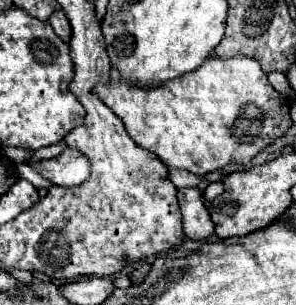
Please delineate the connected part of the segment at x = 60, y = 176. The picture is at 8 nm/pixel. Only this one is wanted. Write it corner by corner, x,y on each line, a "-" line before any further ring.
66,148
60,156
32,164
44,178
56,186
80,186
90,178
90,160
76,148

